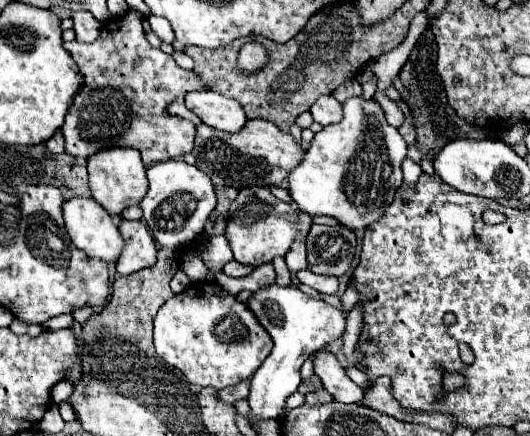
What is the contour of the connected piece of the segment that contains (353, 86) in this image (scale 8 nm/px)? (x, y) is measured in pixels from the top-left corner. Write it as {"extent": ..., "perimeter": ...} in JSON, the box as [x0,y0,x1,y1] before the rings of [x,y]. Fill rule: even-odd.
{"extent":[334,78,362,103],"perimeter":[[[356,78],[347,80],[334,91],[334,97],[340,103],[343,103],[348,98],[354,96],[360,96],[361,94],[362,94],[362,87],[361,84],[356,80]]]}

